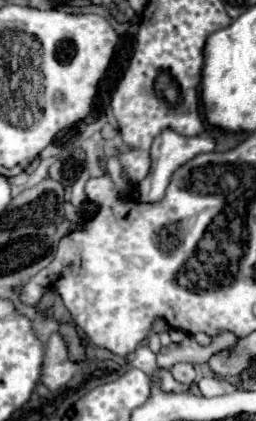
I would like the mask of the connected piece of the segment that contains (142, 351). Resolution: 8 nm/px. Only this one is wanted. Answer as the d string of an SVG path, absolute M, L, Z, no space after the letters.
M138 345L136 351L134 351L134 359L130 361L132 367L136 369L142 369L146 373L154 373L158 367L156 367L156 355L150 351L148 345Z

